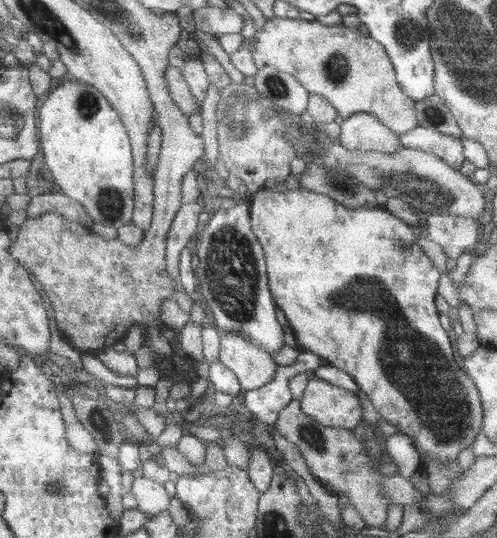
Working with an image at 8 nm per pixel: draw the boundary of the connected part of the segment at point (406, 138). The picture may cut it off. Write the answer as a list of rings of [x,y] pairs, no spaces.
[[[419,125],[407,133],[397,134],[397,137],[403,148],[432,153],[455,171],[458,171],[463,163],[463,146],[460,138]]]

